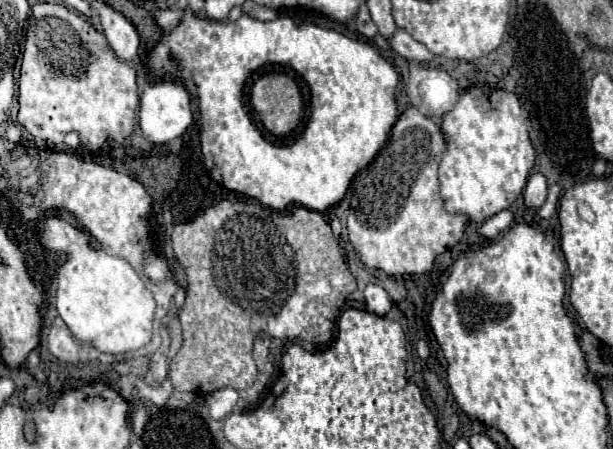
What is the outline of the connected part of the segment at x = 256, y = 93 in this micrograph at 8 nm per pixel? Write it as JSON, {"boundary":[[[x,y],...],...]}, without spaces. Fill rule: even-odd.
{"boundary":[[[283,73],[261,77],[251,89],[251,105],[267,131],[275,135],[291,133],[303,111],[301,93],[295,81]]]}

